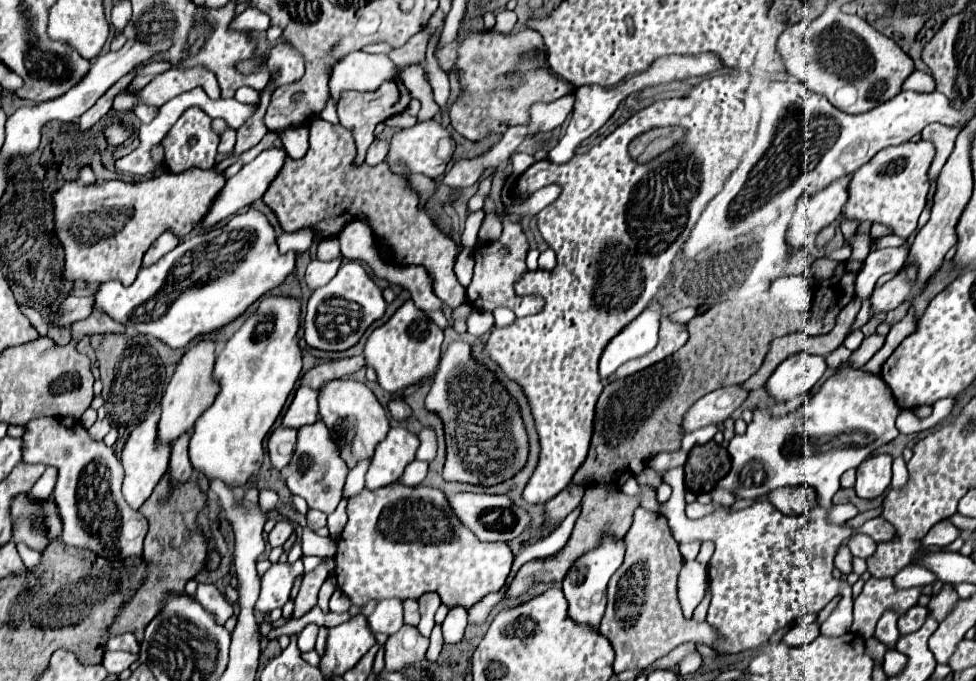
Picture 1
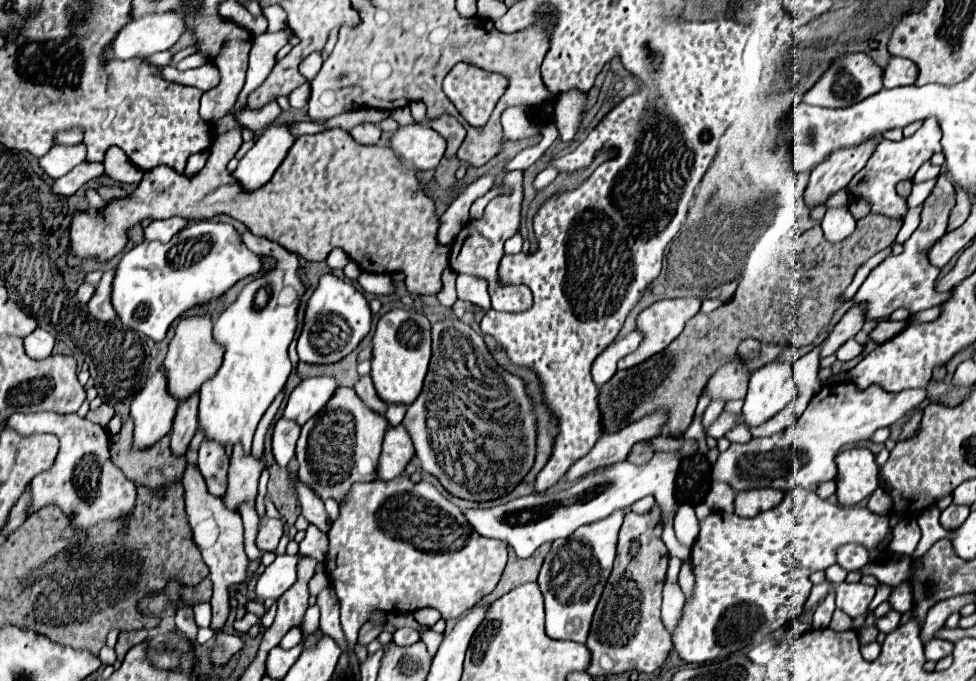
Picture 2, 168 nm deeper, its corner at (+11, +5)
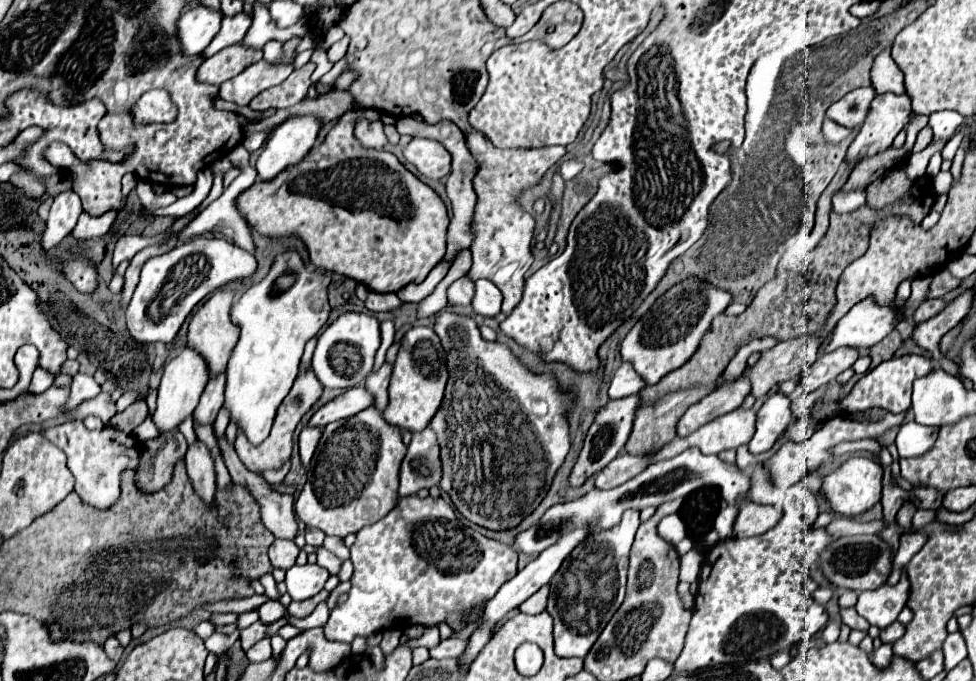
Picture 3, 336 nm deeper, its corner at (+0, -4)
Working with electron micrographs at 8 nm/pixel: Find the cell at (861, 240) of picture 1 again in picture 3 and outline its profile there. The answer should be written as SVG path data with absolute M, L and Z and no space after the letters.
M857 189L857 191L849 191L849 193L837 191L833 197L833 211L837 215L853 213L863 205L865 205L865 189Z

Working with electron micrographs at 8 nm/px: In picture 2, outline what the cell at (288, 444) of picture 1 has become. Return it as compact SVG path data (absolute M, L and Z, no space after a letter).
M280 418L276 422L272 450L274 450L274 458L280 468L286 468L288 462L294 458L294 448L296 448L298 436L300 436L300 426L296 422L286 420L286 418Z

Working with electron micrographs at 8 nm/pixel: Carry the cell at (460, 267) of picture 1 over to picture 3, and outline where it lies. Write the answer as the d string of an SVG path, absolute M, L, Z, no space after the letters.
M487 279L475 281L475 297L471 301L473 313L479 313L483 317L495 317L501 311L501 291Z

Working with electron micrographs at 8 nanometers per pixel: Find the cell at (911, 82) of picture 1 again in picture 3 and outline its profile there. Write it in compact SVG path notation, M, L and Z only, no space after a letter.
M883 51L877 55L871 69L871 81L877 93L905 93L905 75L893 61L891 51Z

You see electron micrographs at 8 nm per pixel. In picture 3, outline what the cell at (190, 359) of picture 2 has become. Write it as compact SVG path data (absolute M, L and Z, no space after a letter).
M215 291L213 297L209 297L201 309L193 315L191 323L189 323L189 331L187 331L187 347L191 347L193 351L197 351L205 363L207 363L207 369L209 369L209 377L213 379L215 375L223 373L229 359L231 359L231 353L235 349L235 343L239 339L239 329L231 323L229 319L229 309L231 309L231 301L233 301L233 293L231 291Z

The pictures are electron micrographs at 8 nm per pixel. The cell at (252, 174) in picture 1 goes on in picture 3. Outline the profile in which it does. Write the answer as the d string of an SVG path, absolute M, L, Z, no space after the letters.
M311 115L293 117L279 125L257 159L257 179L271 181L289 165L297 165L313 147L319 127L321 123Z

